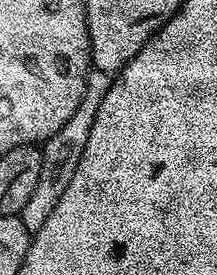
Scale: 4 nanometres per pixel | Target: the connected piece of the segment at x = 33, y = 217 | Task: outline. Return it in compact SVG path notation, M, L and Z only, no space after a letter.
M90 68L85 80L85 90L83 99L79 99L79 107L75 107L75 115L55 131L48 141L44 142L41 149L43 167L39 171L39 184L35 186L35 191L31 199L27 202L27 207L19 214L21 222L27 226L30 234L37 233L43 223L47 223L47 215L59 203L59 198L63 196L63 191L67 191L67 183L71 183L71 175L75 175L75 167L79 167L79 158L83 156L83 147L87 147L87 135L91 135L91 123L95 123L95 111L99 111L99 103L103 103L103 95L107 95L111 84L110 74Z

